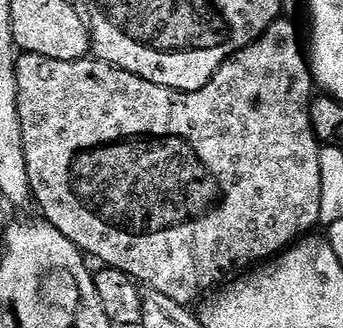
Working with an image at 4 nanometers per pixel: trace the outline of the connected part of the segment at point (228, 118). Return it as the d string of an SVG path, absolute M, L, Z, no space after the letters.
M287 18L273 22L253 44L234 53L216 71L214 78L202 86L202 90L193 92L179 92L146 82L95 58L58 62L54 58L42 58L38 54L25 52L17 59L16 73L18 118L26 154L26 174L32 187L31 199L36 200L37 206L44 211L41 212L43 219L70 238L70 242L74 242L85 257L97 256L101 265L130 274L145 289L166 294L166 298L174 298L174 302L185 306L195 305L201 297L223 285L229 278L279 256L284 249L291 248L297 240L309 235L315 229L312 227L320 224L322 170L318 162L322 145L310 122L310 106L314 99L312 66L305 45L304 48L300 45L299 30Z

